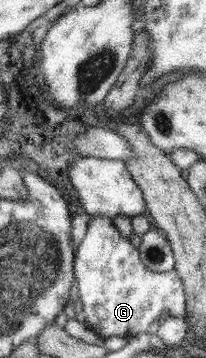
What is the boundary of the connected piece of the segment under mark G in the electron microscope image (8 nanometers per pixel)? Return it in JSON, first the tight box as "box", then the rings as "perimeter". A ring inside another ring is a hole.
{"box":[74,216,186,340],"perimeter":[[[91,216],[87,224],[86,235],[75,251],[74,273],[79,291],[79,299],[83,303],[84,324],[103,338],[117,336],[128,340],[137,334],[147,333],[151,324],[165,317],[185,318],[186,298],[183,281],[174,269],[169,272],[149,270],[140,259],[138,248],[131,244],[129,238],[121,236],[113,226],[110,218]]]}

